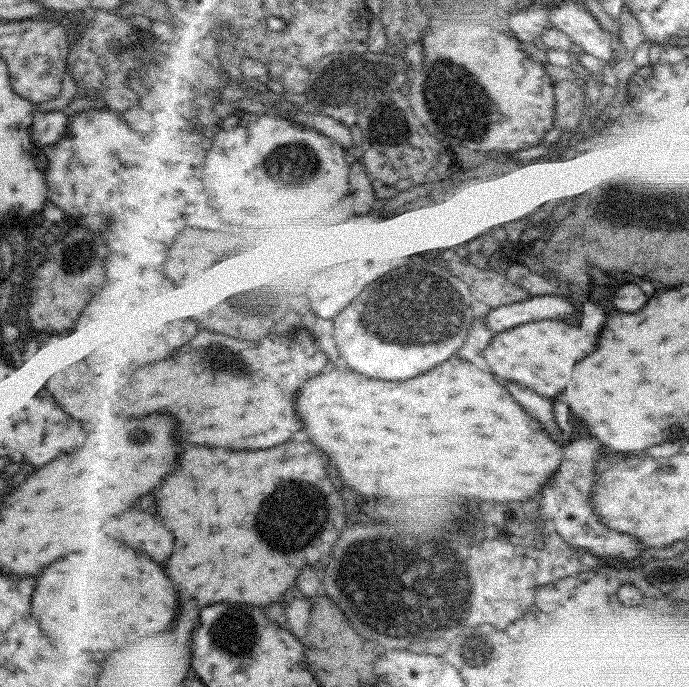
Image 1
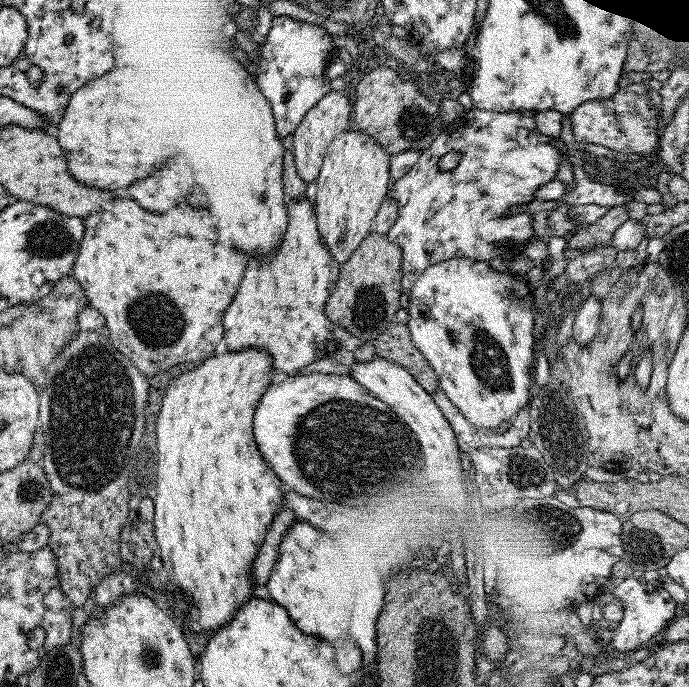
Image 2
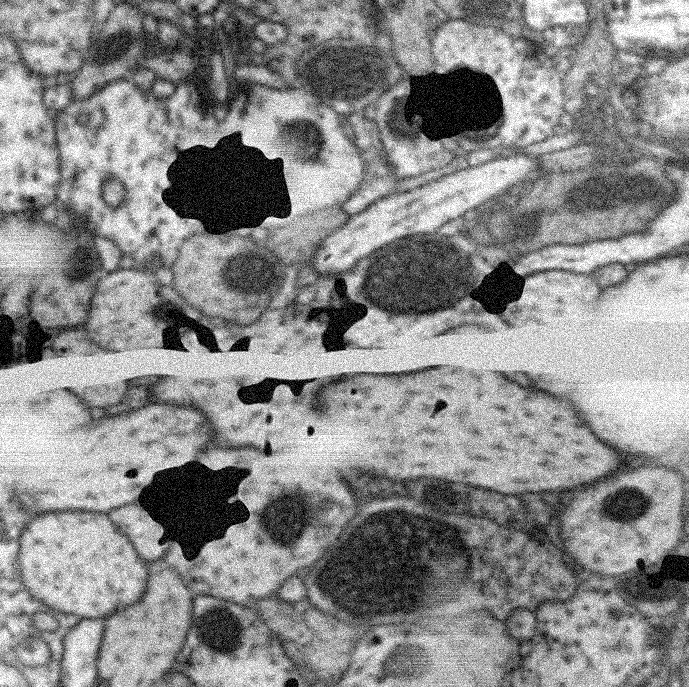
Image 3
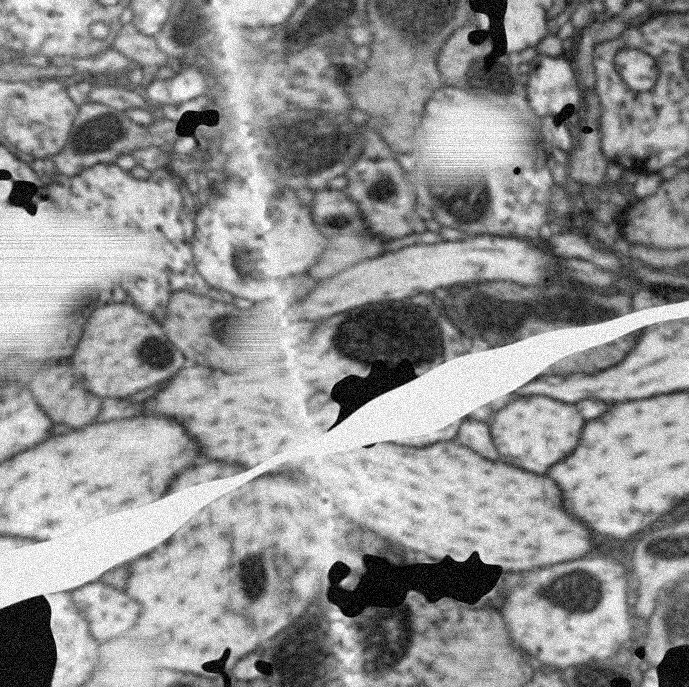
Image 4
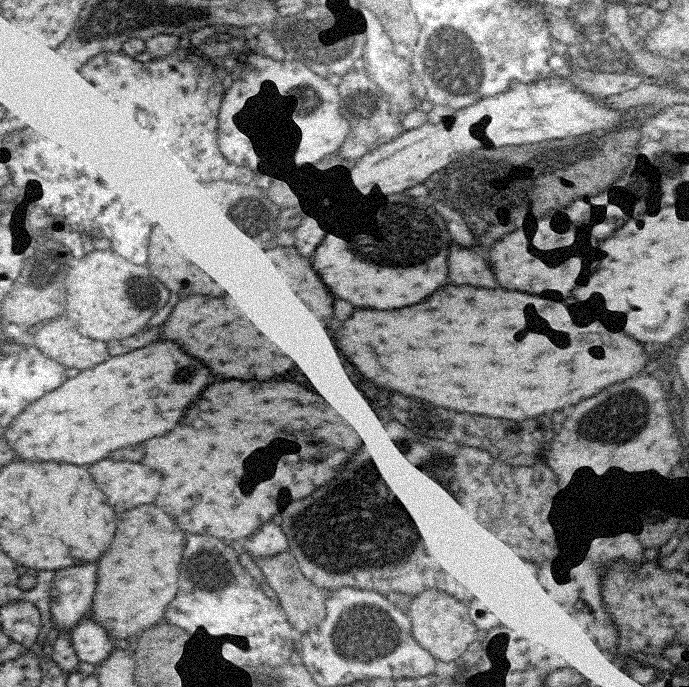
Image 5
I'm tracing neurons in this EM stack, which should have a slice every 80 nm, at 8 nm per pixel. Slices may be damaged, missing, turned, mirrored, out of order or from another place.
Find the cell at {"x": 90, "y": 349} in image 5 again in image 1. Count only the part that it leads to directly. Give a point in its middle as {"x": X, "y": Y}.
{"x": 90, "y": 399}

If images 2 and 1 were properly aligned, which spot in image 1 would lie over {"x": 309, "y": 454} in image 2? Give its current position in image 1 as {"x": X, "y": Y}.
{"x": 427, "y": 336}

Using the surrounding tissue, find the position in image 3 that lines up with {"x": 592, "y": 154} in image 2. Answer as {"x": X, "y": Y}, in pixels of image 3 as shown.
{"x": 96, "y": 47}

